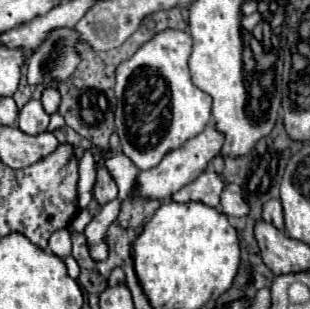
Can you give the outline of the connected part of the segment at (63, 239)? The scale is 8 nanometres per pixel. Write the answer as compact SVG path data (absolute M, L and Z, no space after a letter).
M58 229L58 231L54 231L52 237L50 237L48 247L50 247L50 251L52 251L54 255L58 255L58 257L68 257L68 255L70 255L70 249L72 249L68 229Z

